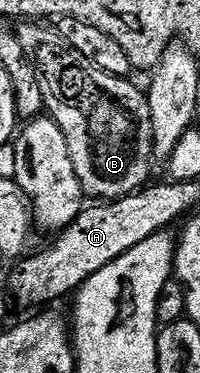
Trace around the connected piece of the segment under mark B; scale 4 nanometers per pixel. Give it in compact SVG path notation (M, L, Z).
M21 22L16 28L18 40L24 53L32 61L37 70L41 93L45 99L47 114L60 125L65 140L68 141L72 163L82 182L83 192L87 196L95 195L95 200L109 201L122 199L142 190L151 182L150 174L154 171L156 156L154 153L154 134L152 133L152 109L150 96L129 78L112 73L104 73L104 69L96 69L84 53L79 53L64 41L61 32L50 30L46 25L34 22Z

